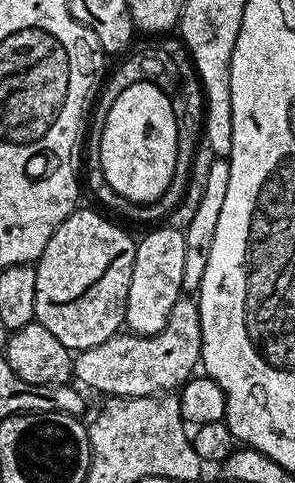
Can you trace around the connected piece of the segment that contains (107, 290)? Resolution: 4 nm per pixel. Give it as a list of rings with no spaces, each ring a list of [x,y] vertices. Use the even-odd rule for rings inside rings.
[[[73,210],[50,236],[50,244],[46,244],[46,252],[34,263],[36,279],[34,280],[34,312],[35,321],[51,332],[58,344],[62,344],[69,352],[89,350],[114,335],[121,333],[126,316],[126,296],[130,292],[130,272],[134,268],[134,252],[136,242],[120,226],[115,226],[108,218],[99,214],[101,211]]]

